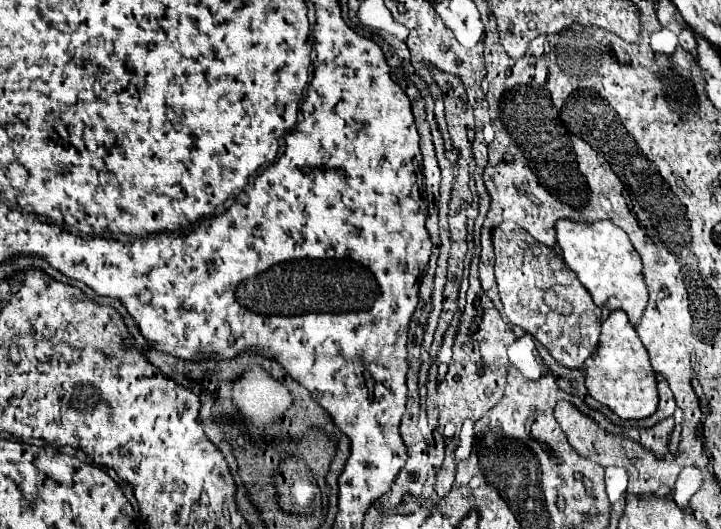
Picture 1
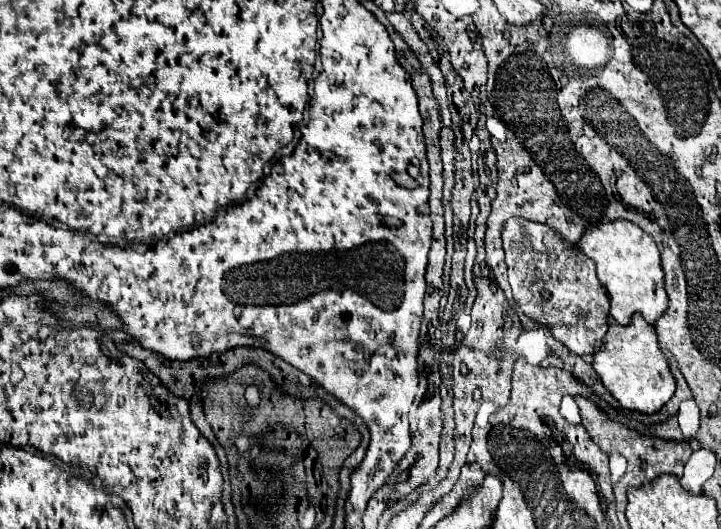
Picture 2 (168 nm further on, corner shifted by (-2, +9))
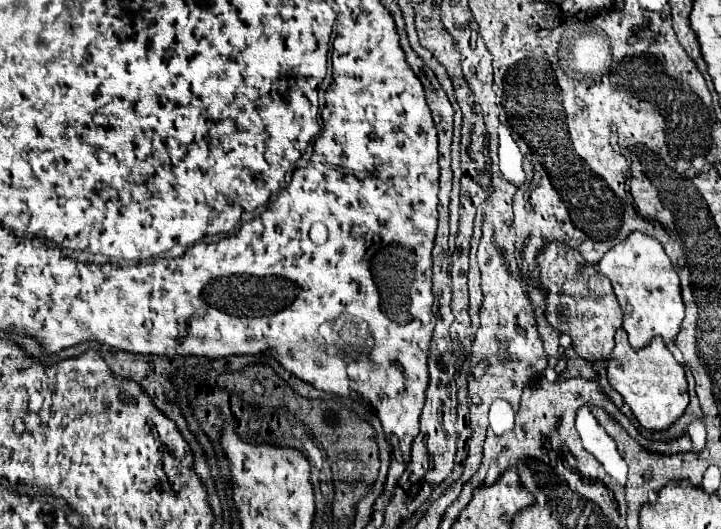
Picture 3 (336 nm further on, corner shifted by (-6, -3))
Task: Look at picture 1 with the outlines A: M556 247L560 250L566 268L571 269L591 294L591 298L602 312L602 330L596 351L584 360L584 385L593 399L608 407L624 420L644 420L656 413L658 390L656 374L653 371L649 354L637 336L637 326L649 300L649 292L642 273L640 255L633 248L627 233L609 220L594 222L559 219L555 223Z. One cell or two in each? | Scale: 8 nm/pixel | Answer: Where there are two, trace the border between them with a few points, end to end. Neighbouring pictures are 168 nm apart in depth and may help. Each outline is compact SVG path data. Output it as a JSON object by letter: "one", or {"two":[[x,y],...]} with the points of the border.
{"A":{"two":[[602,320],[614,309],[619,308],[633,326]]}}

